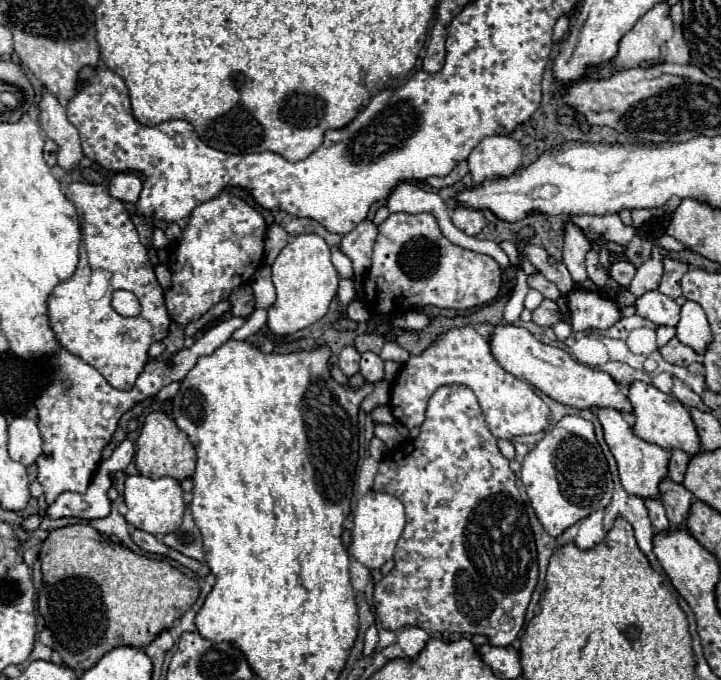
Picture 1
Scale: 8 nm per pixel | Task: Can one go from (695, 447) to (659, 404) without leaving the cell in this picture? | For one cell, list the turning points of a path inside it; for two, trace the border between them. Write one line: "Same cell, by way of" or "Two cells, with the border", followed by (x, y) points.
Same cell, by way of (672, 421)

